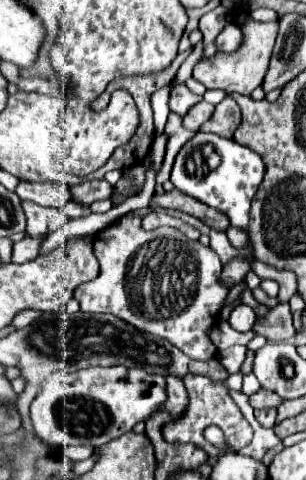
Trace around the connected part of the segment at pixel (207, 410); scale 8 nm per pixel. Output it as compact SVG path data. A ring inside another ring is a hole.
M186 374L184 376L184 386L188 390L188 408L184 410L184 414L172 422L166 422L164 428L162 428L162 434L164 434L164 440L166 442L176 442L176 444L194 444L194 446L200 446L208 456L216 456L218 454L218 448L214 448L210 442L204 440L202 432L206 426L210 424L216 424L222 432L224 432L224 438L228 440L228 444L238 450L242 446L246 446L250 440L252 440L252 428L250 424L242 418L238 406L232 402L232 398L228 396L228 388L226 384L212 384L208 378L204 376L196 376L196 374Z

